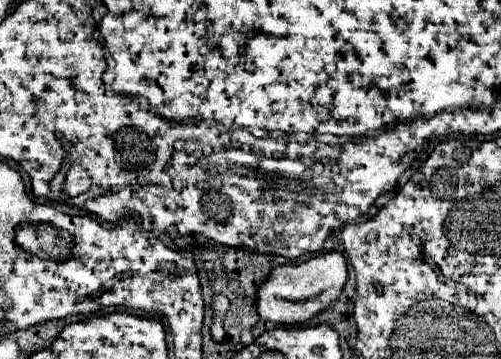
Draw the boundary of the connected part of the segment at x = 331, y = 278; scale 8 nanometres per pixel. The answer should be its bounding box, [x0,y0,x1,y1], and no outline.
[258,251,348,325]

